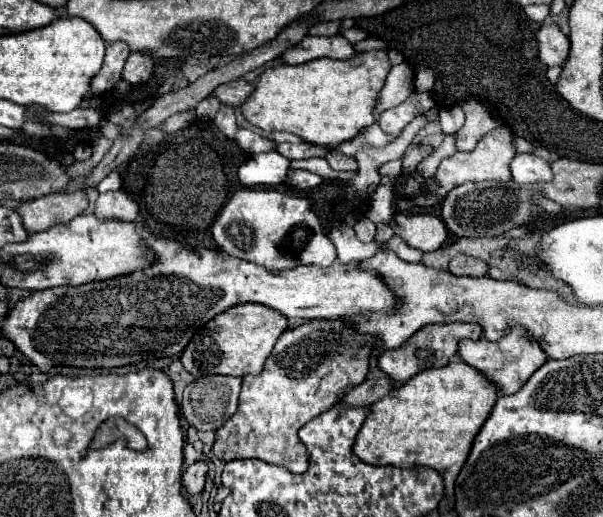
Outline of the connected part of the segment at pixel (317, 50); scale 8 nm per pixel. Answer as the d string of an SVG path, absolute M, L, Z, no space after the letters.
M334 35L334 37L304 37L298 45L286 49L280 55L280 61L288 63L288 65L300 65L300 63L306 63L306 61L318 59L318 57L348 59L354 53L356 53L354 47L342 35Z

